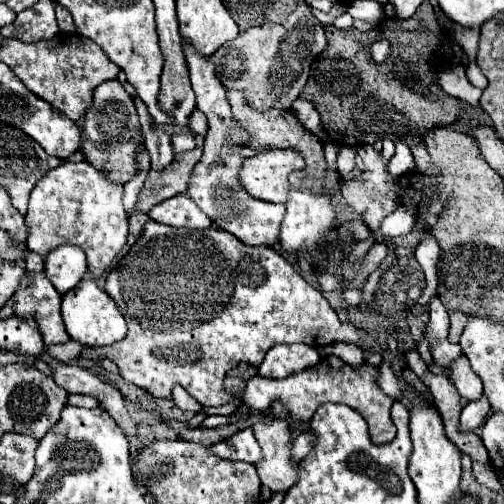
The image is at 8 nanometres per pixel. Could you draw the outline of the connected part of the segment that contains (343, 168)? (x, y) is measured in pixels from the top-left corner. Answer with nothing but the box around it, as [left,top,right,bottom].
[336,147,356,177]

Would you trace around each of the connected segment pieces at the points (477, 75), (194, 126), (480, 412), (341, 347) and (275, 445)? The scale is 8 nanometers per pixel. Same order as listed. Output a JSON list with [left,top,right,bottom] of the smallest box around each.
[[466,63,488,89],[188,109,208,135],[460,397,490,433],[320,343,364,368],[252,419,298,491]]

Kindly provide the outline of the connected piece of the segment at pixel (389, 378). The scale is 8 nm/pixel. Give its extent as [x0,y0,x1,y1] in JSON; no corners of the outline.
[376,363,402,401]

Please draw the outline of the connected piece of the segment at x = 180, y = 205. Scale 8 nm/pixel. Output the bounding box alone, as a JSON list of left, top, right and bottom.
[148,195,212,229]

